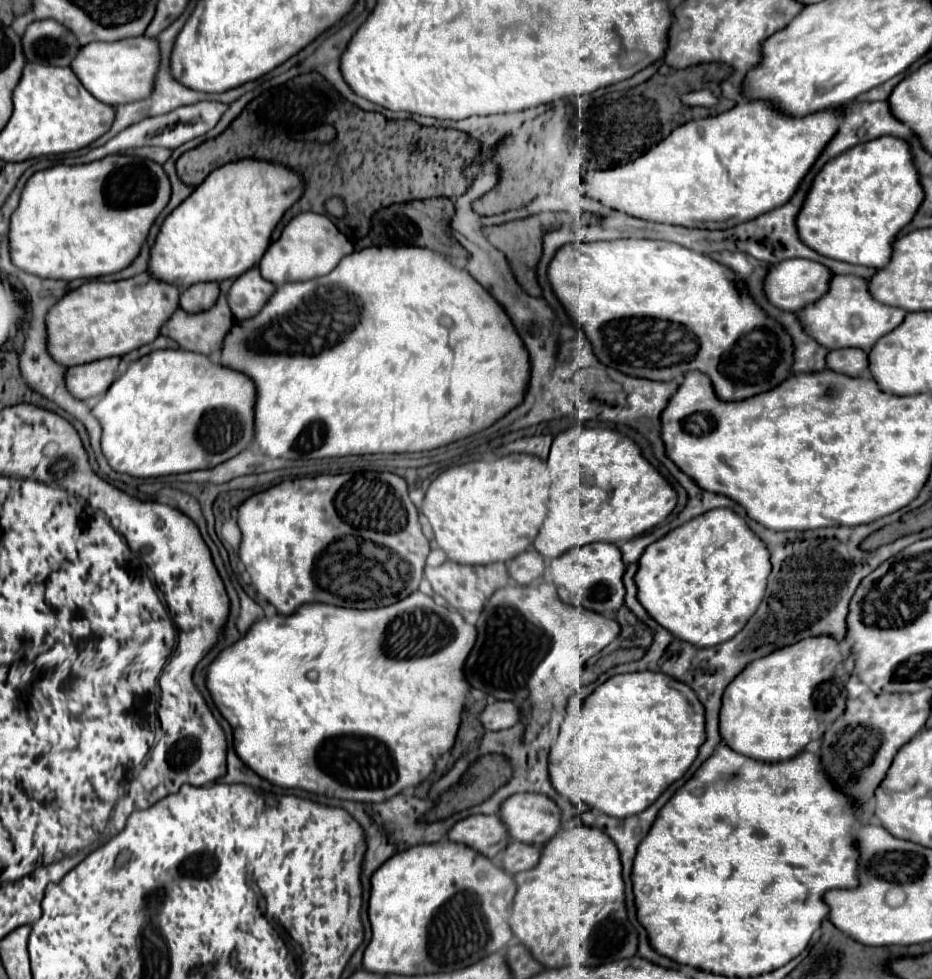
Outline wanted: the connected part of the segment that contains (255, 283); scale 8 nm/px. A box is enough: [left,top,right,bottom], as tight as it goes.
[229,268,277,320]

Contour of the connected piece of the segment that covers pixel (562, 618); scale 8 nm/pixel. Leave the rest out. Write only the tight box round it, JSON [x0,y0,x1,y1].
[465,580,619,704]

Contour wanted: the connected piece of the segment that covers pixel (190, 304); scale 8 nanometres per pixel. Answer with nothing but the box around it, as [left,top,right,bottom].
[179,282,219,312]

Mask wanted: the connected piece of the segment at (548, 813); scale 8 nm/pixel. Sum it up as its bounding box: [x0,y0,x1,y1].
[501,794,563,848]

